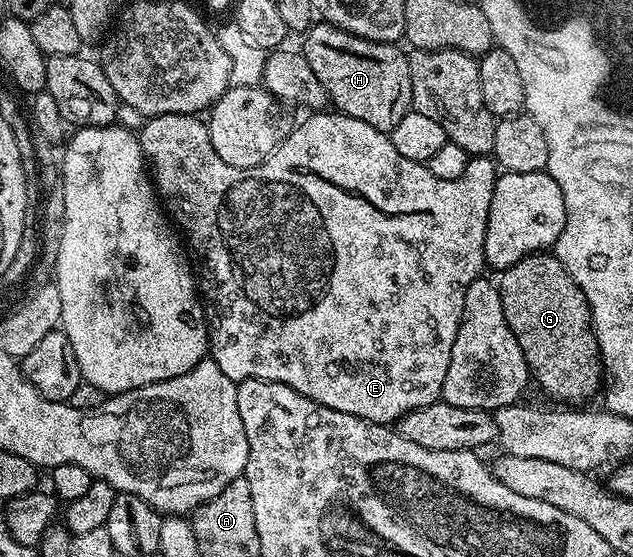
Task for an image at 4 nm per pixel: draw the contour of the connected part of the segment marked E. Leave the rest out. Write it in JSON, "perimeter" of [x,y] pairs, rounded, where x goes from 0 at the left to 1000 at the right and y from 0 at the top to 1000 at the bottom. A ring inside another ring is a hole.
{"perimeter":[[[539,201],[515,203],[491,203],[483,208],[490,212],[480,214],[472,226],[469,221],[433,273],[408,298],[373,302],[367,294],[354,294],[354,287],[341,280],[341,266],[335,266],[330,224],[306,205],[232,210],[221,235],[224,278],[231,282],[246,346],[264,386],[289,422],[295,420],[291,434],[310,472],[310,506],[318,533],[329,544],[322,557],[329,573],[329,636],[348,668],[373,689],[389,679],[445,686],[518,732],[531,732],[531,740],[550,740],[583,758],[616,761],[698,713],[714,618],[720,610],[724,583],[730,580],[733,524],[739,524],[739,510],[754,503],[768,478],[765,424],[780,325],[788,307],[779,282],[749,280],[738,289],[733,316],[720,323],[695,323],[678,296],[632,280],[615,239]]]}

